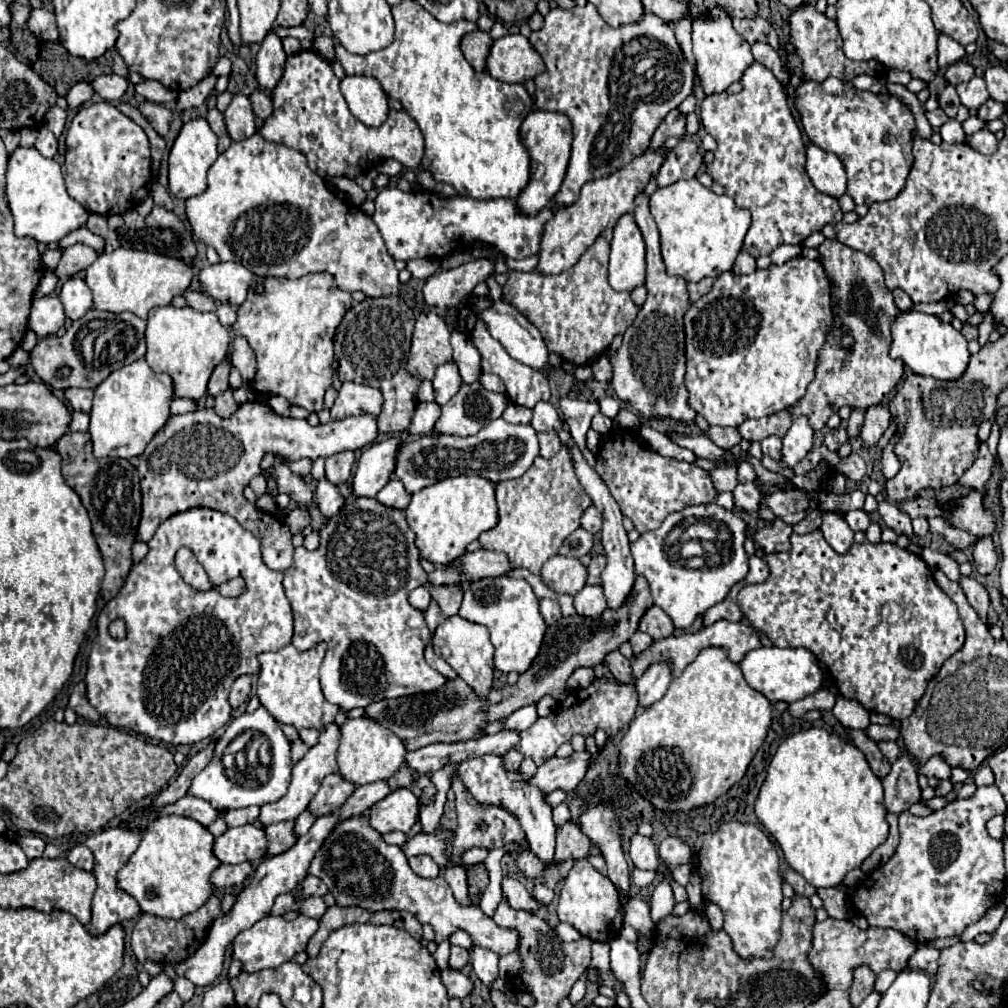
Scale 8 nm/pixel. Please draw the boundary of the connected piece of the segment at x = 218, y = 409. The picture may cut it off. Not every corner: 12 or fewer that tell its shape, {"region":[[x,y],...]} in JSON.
{"region":[[232,390],[216,396],[214,412],[230,418],[236,410]]}

